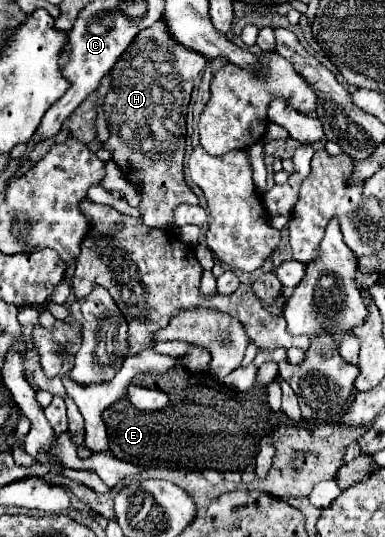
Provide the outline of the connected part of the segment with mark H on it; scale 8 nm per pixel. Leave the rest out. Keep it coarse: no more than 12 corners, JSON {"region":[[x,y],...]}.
{"region":[[164,20],[136,36],[104,98],[142,222],[198,204],[182,162],[206,58]]}

